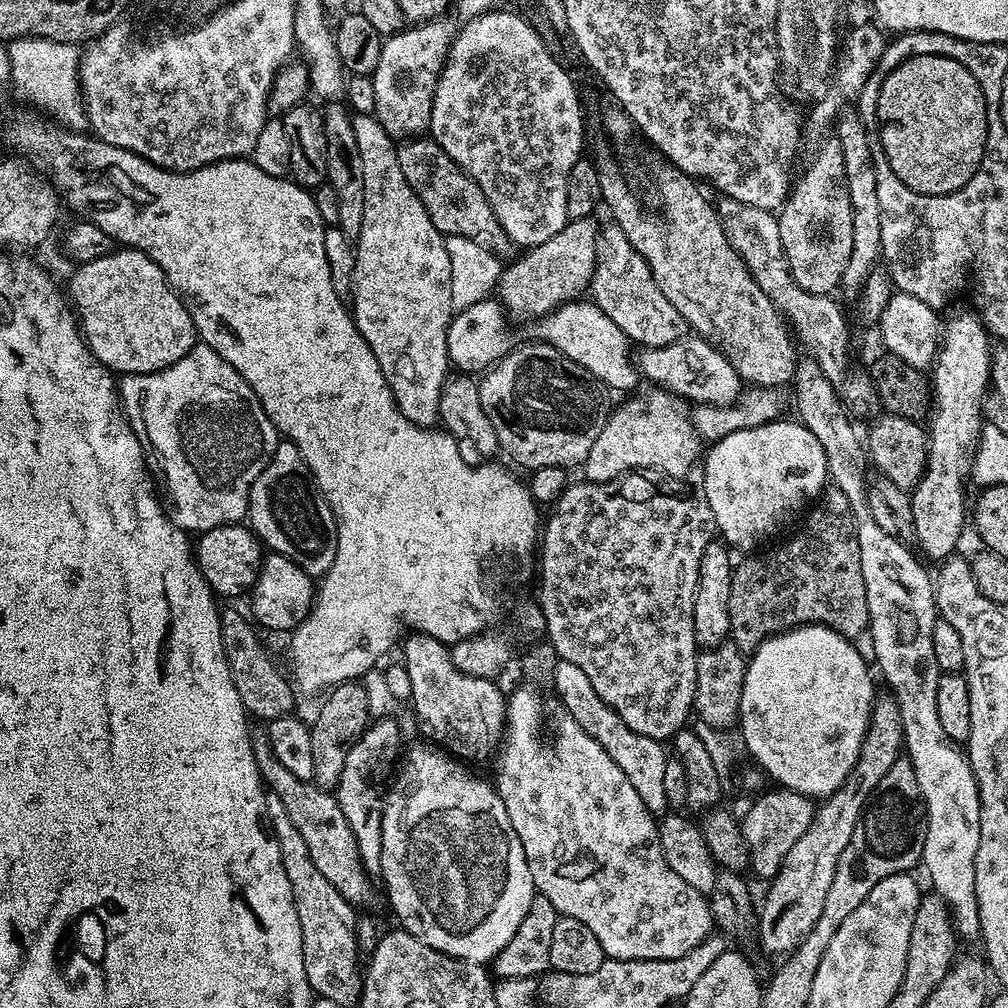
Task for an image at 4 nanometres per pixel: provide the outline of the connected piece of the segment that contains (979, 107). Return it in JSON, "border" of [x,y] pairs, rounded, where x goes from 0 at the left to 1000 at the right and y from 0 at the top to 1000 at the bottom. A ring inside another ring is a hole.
{"border":[[[909,55],[881,73],[870,101],[871,138],[888,175],[916,194],[938,194],[949,190],[968,172],[977,149],[980,96],[962,69],[940,57]]]}

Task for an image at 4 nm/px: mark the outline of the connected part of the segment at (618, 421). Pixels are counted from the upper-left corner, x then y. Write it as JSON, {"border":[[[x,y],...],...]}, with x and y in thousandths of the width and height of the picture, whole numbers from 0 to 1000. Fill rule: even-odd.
{"border":[[[650,383],[644,386],[644,389],[639,389],[636,393],[628,392],[623,395],[628,397],[621,398],[612,409],[610,406],[604,412],[603,420],[597,423],[597,431],[593,431],[585,450],[577,461],[577,467],[583,471],[580,473],[586,479],[600,480],[603,476],[612,476],[628,466],[647,466],[643,464],[652,464],[655,470],[663,474],[679,474],[689,460],[691,463],[696,452],[696,438],[687,421],[684,402],[668,389],[660,389]]]}

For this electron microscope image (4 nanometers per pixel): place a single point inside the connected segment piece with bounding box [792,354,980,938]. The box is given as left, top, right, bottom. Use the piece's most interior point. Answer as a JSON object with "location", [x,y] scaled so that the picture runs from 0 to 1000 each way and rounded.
{"location":[894,594]}

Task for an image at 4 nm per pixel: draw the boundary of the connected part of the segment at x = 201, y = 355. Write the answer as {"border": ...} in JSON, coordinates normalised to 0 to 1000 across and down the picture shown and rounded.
{"border":[[[201,339],[192,342],[185,352],[177,355],[177,359],[173,359],[168,365],[163,365],[159,369],[151,369],[148,373],[142,374],[141,381],[143,381],[143,394],[139,397],[139,417],[143,420],[144,430],[142,429],[142,432],[145,437],[145,432],[147,432],[146,439],[149,444],[149,439],[151,439],[152,446],[159,451],[161,458],[159,464],[167,476],[167,486],[174,499],[175,508],[172,509],[172,516],[188,530],[207,528],[222,520],[239,519],[246,510],[246,488],[250,485],[250,479],[256,474],[256,470],[260,470],[262,463],[270,457],[270,451],[276,439],[274,424],[268,419],[264,407],[260,407],[258,396],[252,391],[252,387],[240,375],[240,371],[236,371],[236,367],[232,367],[232,363],[228,363],[228,359],[224,359],[208,342]]]}

